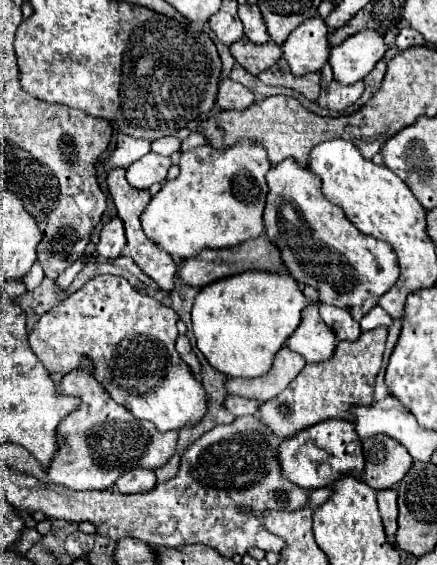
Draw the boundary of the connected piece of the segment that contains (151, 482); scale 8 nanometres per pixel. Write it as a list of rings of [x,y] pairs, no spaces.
[[[134,468],[130,472],[124,472],[116,480],[116,488],[122,494],[148,492],[154,486],[156,486],[156,476],[154,476],[154,470],[148,470],[148,468]]]

